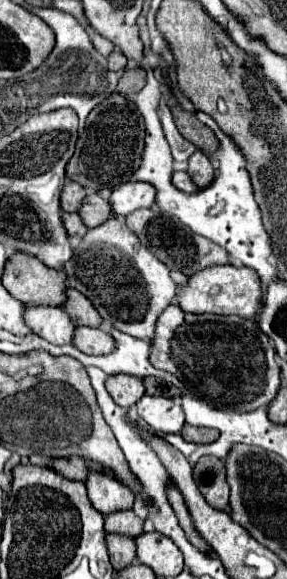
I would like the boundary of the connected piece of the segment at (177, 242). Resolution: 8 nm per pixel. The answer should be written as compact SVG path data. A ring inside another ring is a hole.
M154 207L152 209L138 209L138 211L130 213L126 217L126 225L138 235L142 245L148 247L168 269L182 271L188 277L196 275L198 267L206 269L206 267L214 267L214 265L228 265L230 263L228 253L220 245L216 245L210 239L204 239L204 237L192 233L190 229L182 227L178 219L166 217Z

